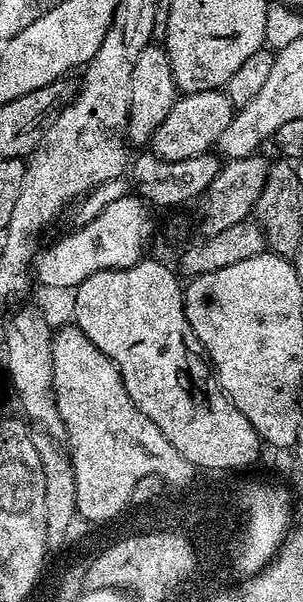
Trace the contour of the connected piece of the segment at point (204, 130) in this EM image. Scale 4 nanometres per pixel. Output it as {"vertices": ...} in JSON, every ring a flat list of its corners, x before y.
{"vertices":[[225,89,197,91,194,94,183,93,175,101,172,112,164,116,164,124,156,128,154,137,148,143,149,149,157,158,169,162,188,160,188,156,200,156,213,151,218,145,220,136,224,136,224,128,232,124,235,113,236,107]]}

